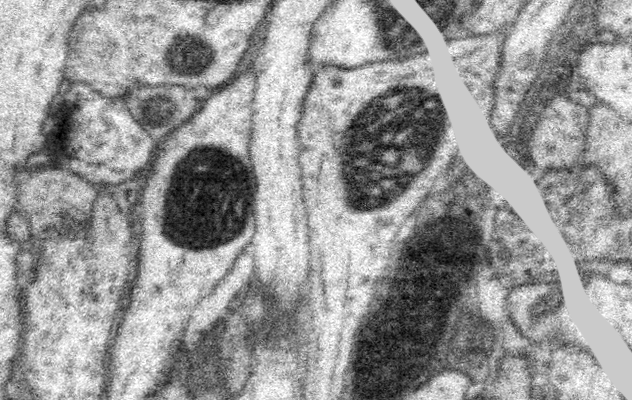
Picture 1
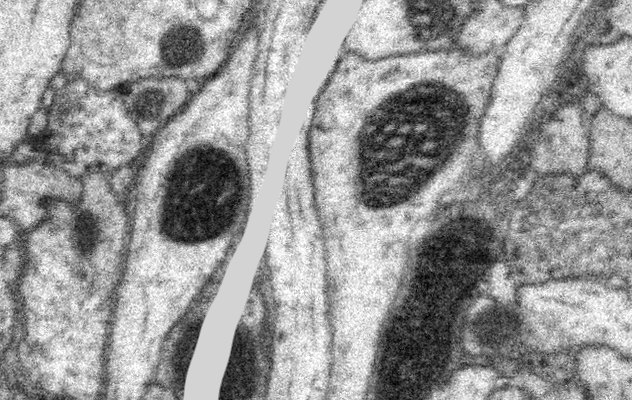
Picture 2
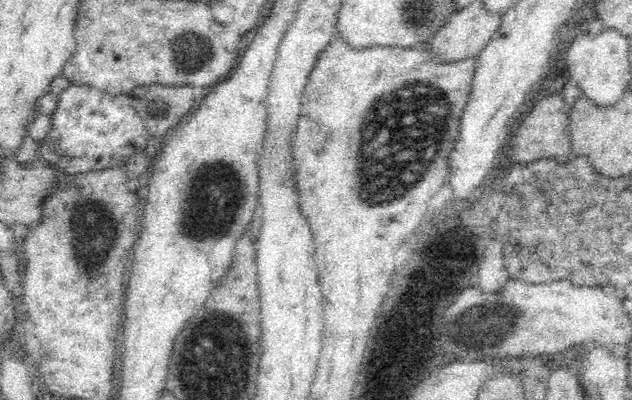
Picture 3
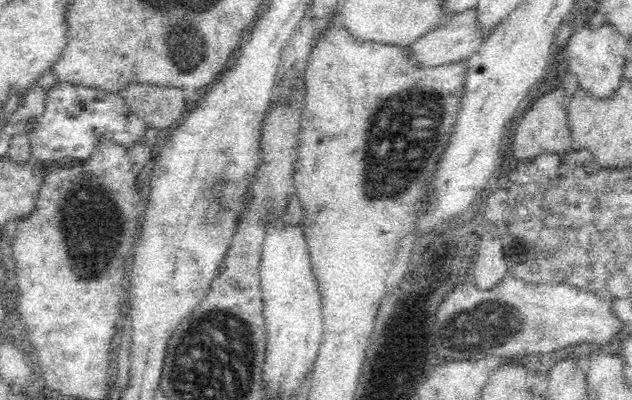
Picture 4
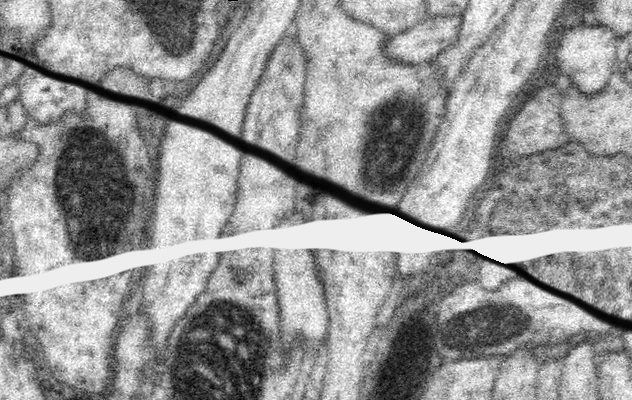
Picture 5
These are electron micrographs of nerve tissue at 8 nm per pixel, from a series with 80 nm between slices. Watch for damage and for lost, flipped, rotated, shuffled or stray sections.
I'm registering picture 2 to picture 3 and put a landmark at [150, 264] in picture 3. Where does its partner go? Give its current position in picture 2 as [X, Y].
[140, 261]

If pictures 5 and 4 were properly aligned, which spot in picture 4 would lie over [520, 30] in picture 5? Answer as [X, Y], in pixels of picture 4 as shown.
[527, 28]

